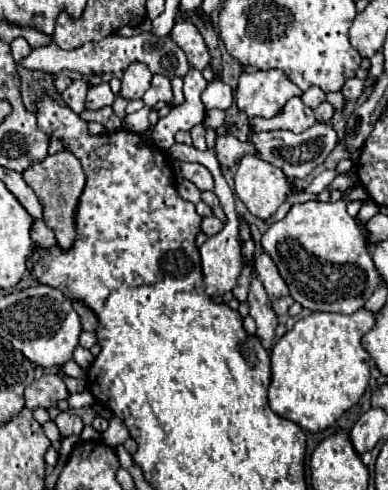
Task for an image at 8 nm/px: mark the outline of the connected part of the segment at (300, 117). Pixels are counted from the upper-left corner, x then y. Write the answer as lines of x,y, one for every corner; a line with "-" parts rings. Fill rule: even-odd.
292,97
284,109
274,115
272,119
264,119
264,117
252,117
250,119
250,131
276,131
276,129
288,129
294,133
302,133
308,127
314,125
314,111
310,107
306,107
300,97

